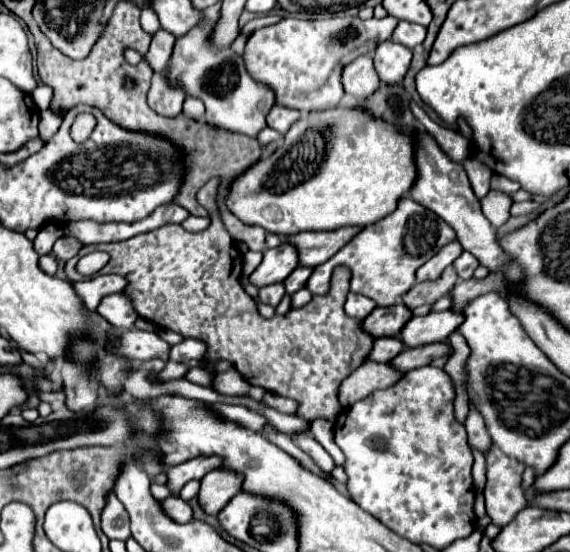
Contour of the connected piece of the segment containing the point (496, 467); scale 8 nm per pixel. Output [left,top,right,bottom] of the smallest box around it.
[486,445,528,525]

